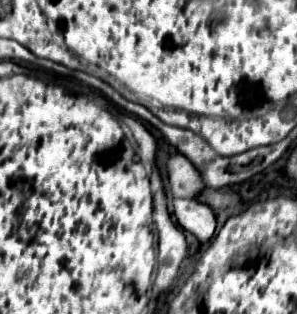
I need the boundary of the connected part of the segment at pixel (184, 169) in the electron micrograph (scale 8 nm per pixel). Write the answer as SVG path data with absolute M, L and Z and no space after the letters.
M180 153L168 159L166 171L170 181L170 191L174 197L196 197L204 189L202 177L196 171L196 167Z

